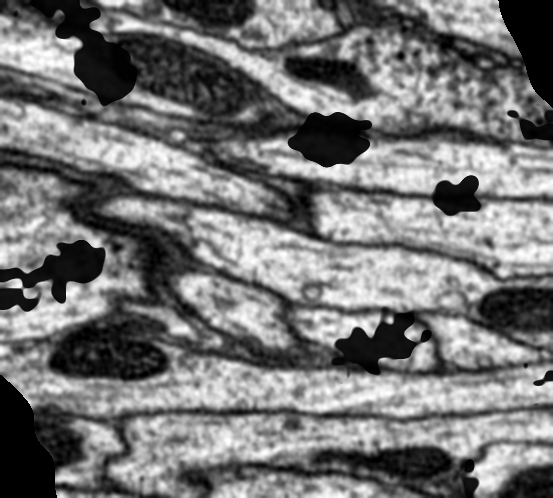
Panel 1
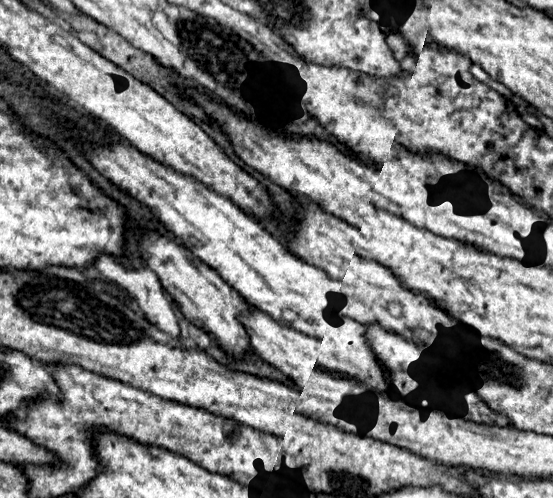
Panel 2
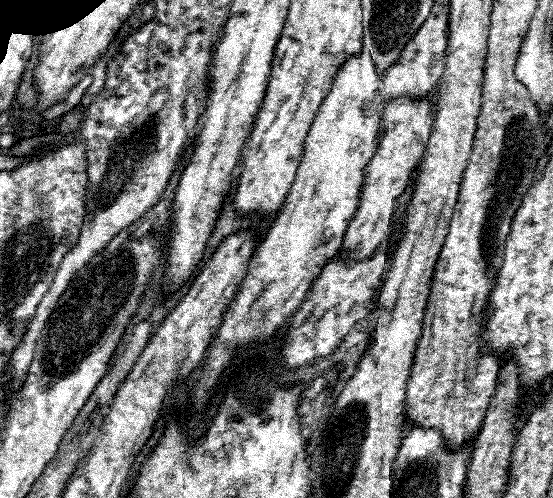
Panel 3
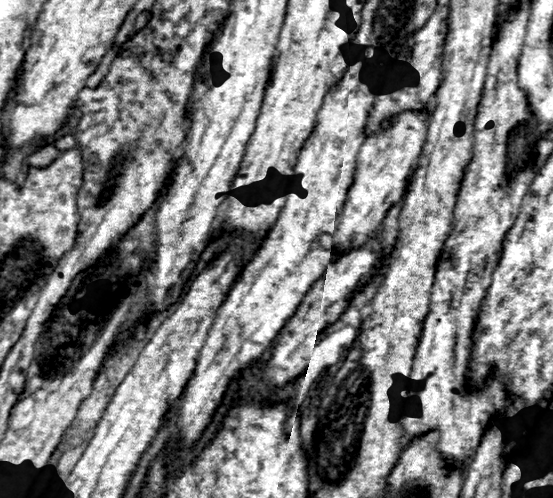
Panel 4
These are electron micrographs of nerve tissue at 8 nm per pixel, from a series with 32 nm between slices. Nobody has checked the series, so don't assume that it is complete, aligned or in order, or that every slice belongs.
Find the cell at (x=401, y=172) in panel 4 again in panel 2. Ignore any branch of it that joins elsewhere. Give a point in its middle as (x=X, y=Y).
(x=330, y=341)

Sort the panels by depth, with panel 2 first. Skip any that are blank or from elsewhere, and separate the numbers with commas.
2, 4, 1, 3

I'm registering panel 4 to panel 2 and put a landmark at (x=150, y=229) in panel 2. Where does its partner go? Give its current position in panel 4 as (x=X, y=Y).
(x=252, y=387)

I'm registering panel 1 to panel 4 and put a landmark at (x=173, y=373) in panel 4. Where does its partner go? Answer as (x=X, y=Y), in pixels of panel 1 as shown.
(x=144, y=176)

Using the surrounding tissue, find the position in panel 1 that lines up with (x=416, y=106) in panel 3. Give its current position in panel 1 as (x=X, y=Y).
(x=436, y=354)

